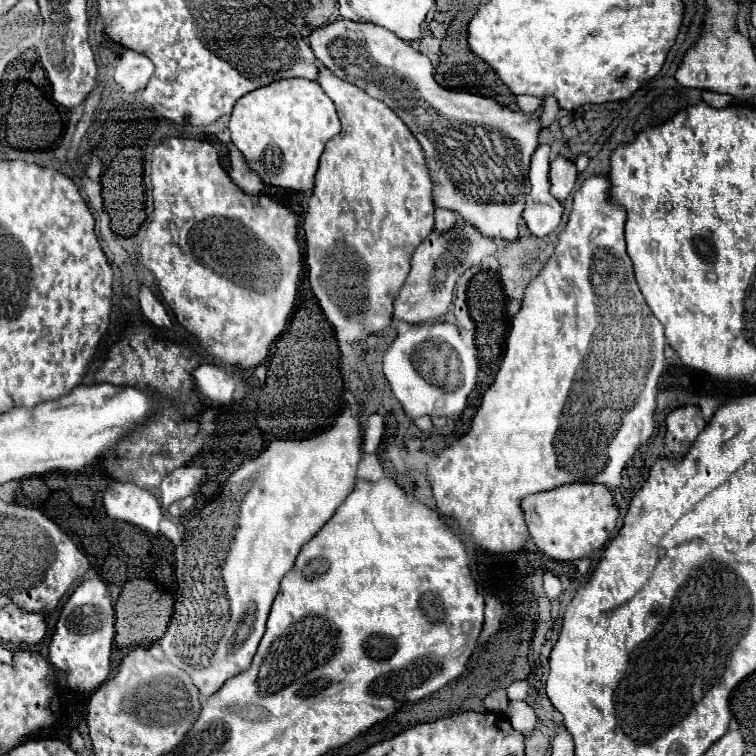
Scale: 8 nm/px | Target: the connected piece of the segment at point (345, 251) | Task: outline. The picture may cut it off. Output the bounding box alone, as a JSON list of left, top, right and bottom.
[304,68,434,344]

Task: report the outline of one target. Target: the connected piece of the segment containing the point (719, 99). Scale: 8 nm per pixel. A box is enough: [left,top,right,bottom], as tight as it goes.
[702,91,734,108]

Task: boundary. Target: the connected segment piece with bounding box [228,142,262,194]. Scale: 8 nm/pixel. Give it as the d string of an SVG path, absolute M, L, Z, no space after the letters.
M230 142L230 178L232 182L246 194L260 194L262 190L262 182L260 178L256 178L256 174L248 168L246 160L242 160L240 152L236 150L236 146Z

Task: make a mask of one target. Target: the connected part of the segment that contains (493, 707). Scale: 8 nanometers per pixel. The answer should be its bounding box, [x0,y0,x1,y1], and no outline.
[484,690,508,714]

